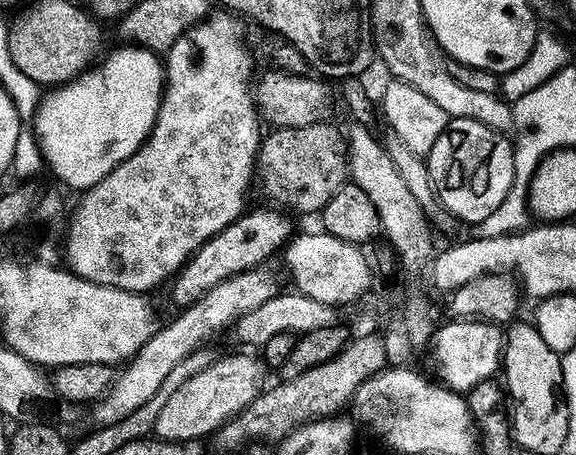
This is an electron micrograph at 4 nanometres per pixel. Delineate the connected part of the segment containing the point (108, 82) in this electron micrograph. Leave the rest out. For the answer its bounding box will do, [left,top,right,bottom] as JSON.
[35,43,165,191]

